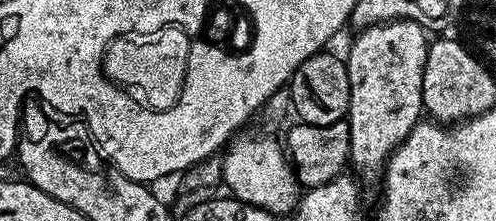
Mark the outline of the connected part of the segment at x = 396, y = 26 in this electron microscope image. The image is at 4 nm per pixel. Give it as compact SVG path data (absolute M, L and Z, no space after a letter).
M380 22L354 36L351 51L345 54L351 85L345 119L351 137L349 162L363 173L365 181L378 183L387 159L424 117L423 77L429 34L415 22Z

